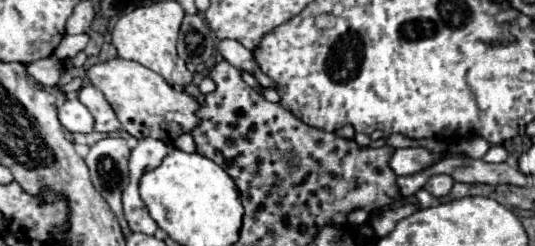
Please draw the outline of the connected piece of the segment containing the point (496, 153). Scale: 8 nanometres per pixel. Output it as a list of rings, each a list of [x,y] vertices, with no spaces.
[[[490,146],[490,150],[486,152],[484,160],[488,163],[506,162],[508,154],[506,154],[504,146]]]

